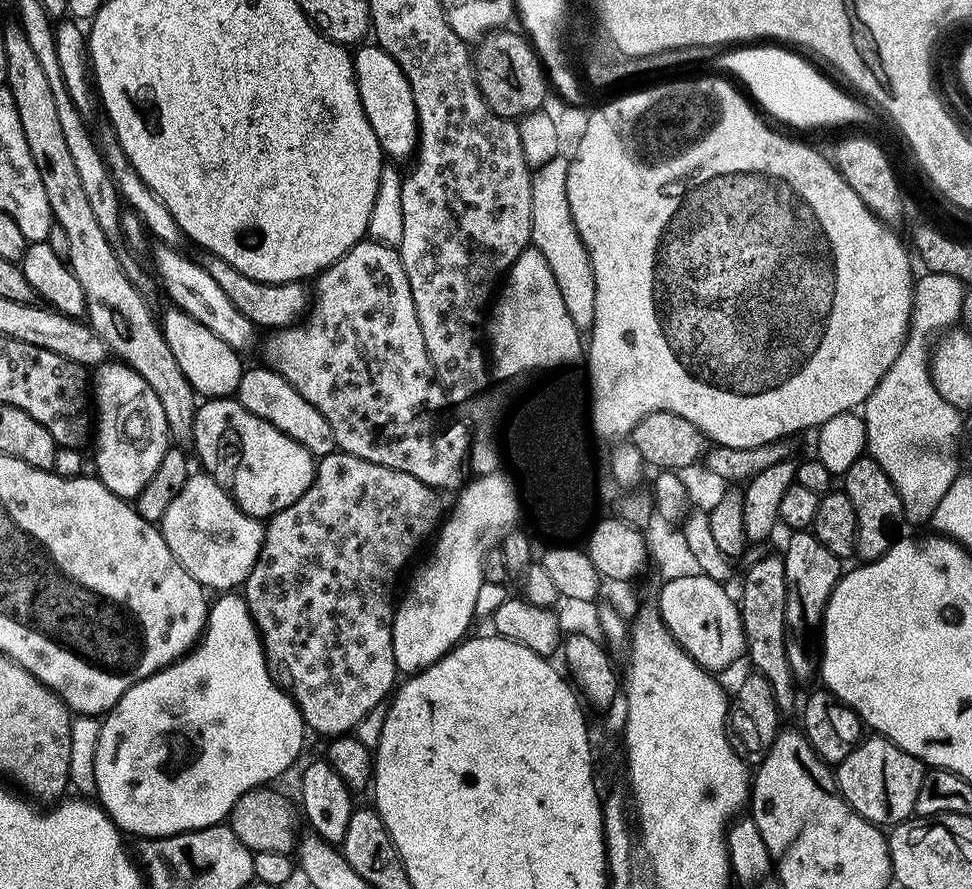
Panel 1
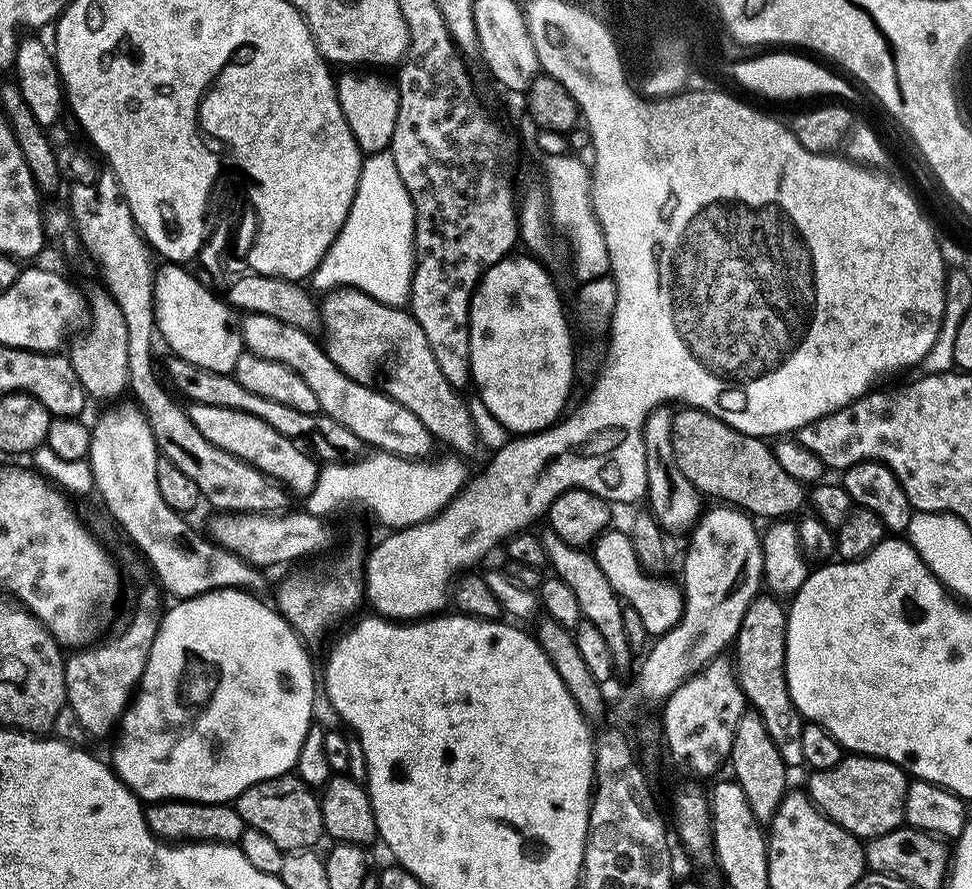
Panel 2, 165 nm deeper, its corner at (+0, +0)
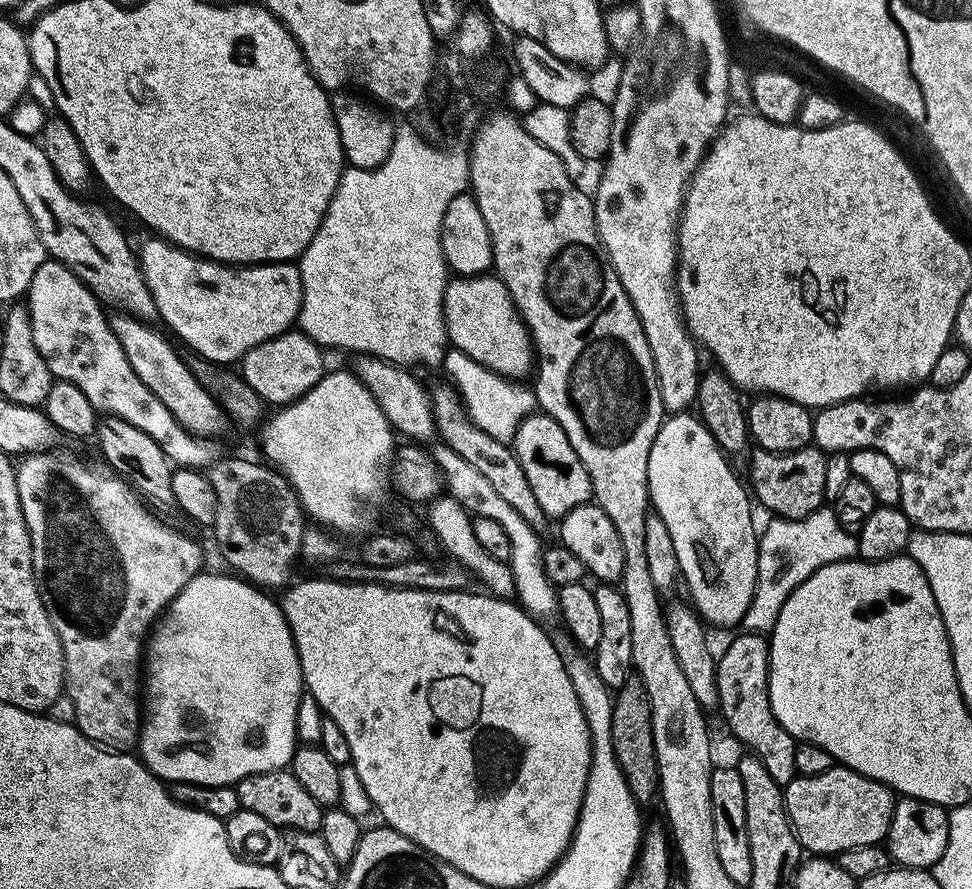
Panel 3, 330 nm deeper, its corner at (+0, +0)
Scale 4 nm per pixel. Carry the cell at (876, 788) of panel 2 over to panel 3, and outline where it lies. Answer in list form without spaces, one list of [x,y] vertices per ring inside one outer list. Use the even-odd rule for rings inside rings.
[[[834,766],[826,774],[802,776],[797,774],[789,784],[783,785],[784,805],[792,823],[792,829],[800,839],[800,847],[808,854],[839,854],[858,846],[880,844],[890,830],[897,797],[881,780],[858,774],[852,768]]]

